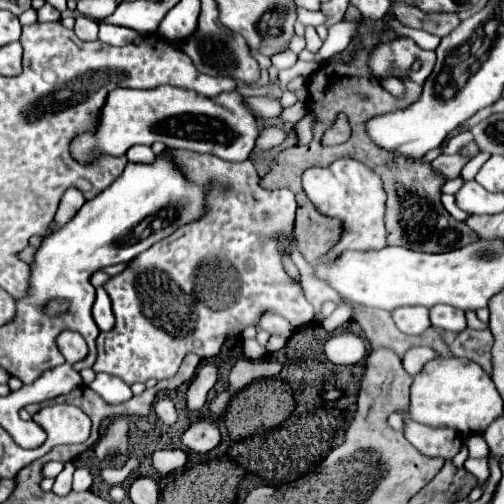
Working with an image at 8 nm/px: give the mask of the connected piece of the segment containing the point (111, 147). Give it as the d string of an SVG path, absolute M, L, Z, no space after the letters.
M172 85L156 89L114 89L102 107L102 119L96 133L78 135L72 141L72 155L86 161L94 153L124 155L132 145L152 145L156 141L172 149L216 155L224 161L246 161L258 137L258 117L244 105L236 91L204 97Z

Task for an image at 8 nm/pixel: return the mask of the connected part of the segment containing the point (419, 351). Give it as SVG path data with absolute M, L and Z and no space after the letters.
M412 347L412 349L408 349L408 351L404 353L402 365L404 365L404 369L406 369L410 375L416 375L416 373L422 371L424 363L428 363L428 361L432 361L432 359L436 359L436 357L438 357L438 353L436 353L434 349L430 349L430 347Z

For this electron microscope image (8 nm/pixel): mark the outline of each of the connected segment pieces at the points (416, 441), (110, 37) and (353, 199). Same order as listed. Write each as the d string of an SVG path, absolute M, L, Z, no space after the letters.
M406 411L402 415L406 417L404 435L420 453L424 453L428 457L442 457L442 459L452 459L458 453L458 447L462 445L462 439L458 441L458 431L456 429L418 425L416 421L410 419L410 415Z
M100 23L100 35L98 39L108 43L108 45L128 45L134 39L142 37L140 33L128 29L128 27L118 27L118 25L108 25L108 23Z
M340 157L328 167L310 167L302 175L304 179L304 193L312 201L318 213L330 215L334 219L340 219L342 233L338 243L324 255L328 263L336 259L340 253L352 249L352 251L370 251L370 249L382 249L386 245L386 228L384 224L386 193L382 189L380 177L366 167L364 163Z

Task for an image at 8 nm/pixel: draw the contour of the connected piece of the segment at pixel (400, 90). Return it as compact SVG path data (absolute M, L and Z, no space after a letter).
M389 78L383 81L383 86L388 90L393 96L397 98L404 97L405 87L400 80L397 78Z

